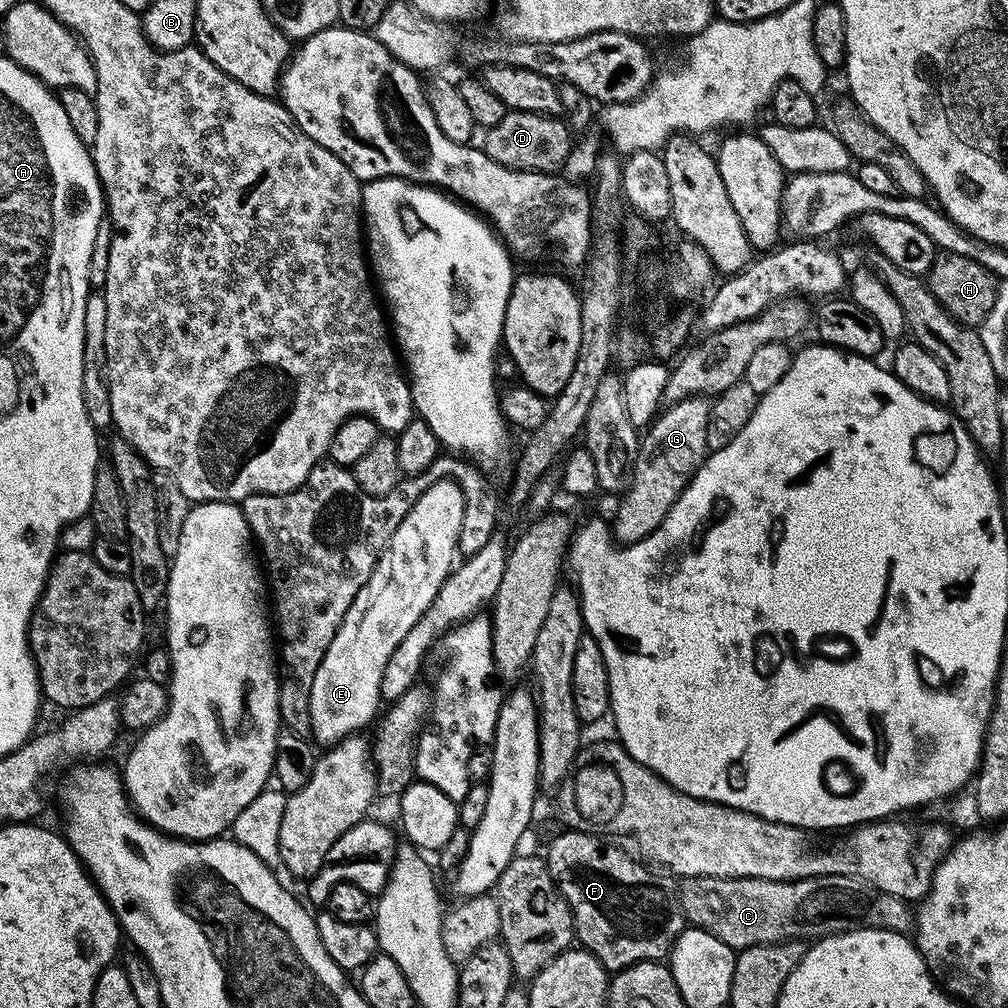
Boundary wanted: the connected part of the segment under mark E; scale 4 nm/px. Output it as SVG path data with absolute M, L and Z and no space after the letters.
M451 478L434 481L420 497L413 499L412 509L402 518L398 530L394 530L370 578L358 590L354 602L350 602L346 618L318 666L318 674L314 674L314 686L310 686L310 722L317 745L336 745L348 736L357 735L381 711L382 670L386 670L394 646L426 614L452 571L463 517L464 491Z

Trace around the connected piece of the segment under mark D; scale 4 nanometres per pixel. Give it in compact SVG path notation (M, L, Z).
M511 110L505 111L502 122L487 129L483 135L484 153L494 162L513 168L515 172L559 173L574 145L573 135L563 119Z

